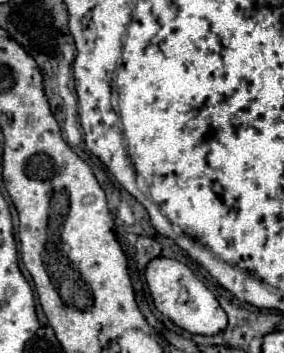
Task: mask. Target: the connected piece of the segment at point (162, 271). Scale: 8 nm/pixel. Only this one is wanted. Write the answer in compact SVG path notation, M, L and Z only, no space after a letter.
M166 257L152 259L146 267L146 281L156 309L184 331L192 335L218 335L226 329L228 319L218 299L184 263Z

